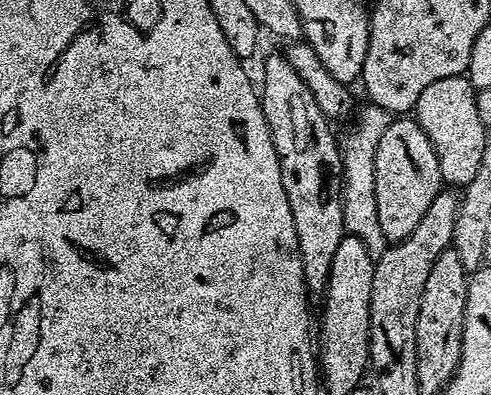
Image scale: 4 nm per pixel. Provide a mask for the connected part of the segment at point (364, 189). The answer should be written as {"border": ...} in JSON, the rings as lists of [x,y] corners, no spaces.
{"border":[[[365,105],[360,115],[357,113],[356,126],[345,132],[340,142],[340,152],[344,159],[344,229],[351,237],[360,238],[373,256],[379,256],[386,248],[382,228],[378,225],[378,204],[374,200],[374,152],[378,152],[378,140],[386,132],[390,121],[387,110]]]}

